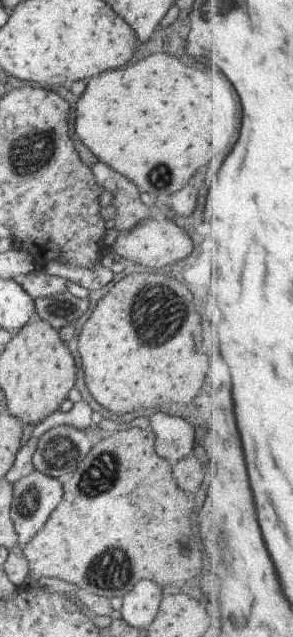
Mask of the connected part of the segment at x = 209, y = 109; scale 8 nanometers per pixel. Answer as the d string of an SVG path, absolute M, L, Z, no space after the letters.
M150 54L134 64L90 78L76 102L74 132L99 162L108 164L160 203L180 190L202 164L220 168L232 152L242 128L242 104L238 94L234 98L234 90L220 70L194 68L168 54Z

